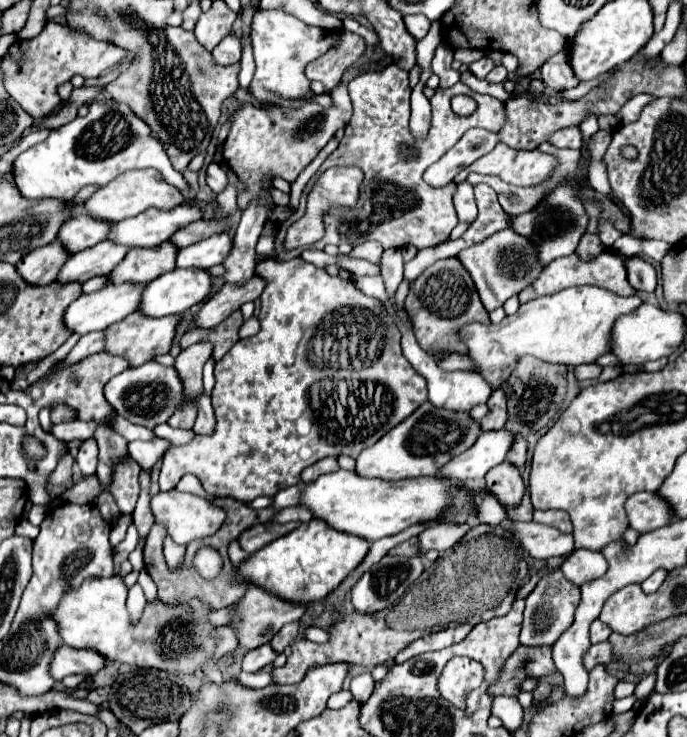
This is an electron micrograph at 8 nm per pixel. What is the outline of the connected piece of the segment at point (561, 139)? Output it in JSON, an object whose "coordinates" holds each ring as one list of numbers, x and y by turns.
{"coordinates":[[563,128,563,130,557,130,555,134,551,134,547,138,549,144,553,144,555,148,573,148,581,149,583,146,582,135,579,128]]}

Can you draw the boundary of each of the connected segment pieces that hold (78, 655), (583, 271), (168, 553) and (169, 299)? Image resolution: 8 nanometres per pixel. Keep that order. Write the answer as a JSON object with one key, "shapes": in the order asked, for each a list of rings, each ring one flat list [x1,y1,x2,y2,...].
{"shapes":[[[59,646,53,662,51,662,51,674,57,682,61,682,65,676,71,674,85,674,85,676,95,676,101,668,105,668,105,658,91,648,75,650,71,646]],[[613,248,609,250,603,250,599,256,595,256,593,260,581,260,577,254,571,254,567,258,557,258,553,260,551,264,547,264,543,268,543,272,539,274,539,278,529,284,521,294,519,294,519,300,521,302,527,302,527,300,533,300,533,298,539,298,539,296,545,296,545,294,555,294,563,288,571,288,571,286,583,286,583,284,589,284,589,286,599,286,599,288,605,288,605,290,611,290,619,296,633,296,635,294,635,288,629,284,627,280,627,268,625,268,625,262,627,262,627,256,615,252]],[[169,536,165,538,165,546,163,546,163,554,165,554,165,560,169,564,169,568,177,568,183,560,183,554,185,554,185,546,179,546,175,544]],[[175,268,145,288,139,310,145,316,163,318,181,314,195,304,203,304,211,294,211,274,201,268]]]}

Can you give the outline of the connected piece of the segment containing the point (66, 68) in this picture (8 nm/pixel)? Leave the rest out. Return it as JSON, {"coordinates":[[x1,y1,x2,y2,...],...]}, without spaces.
{"coordinates":[[49,20,37,38,17,40,3,56,1,68,5,72,5,90,9,96,15,98,15,102,19,102,23,110,27,110,35,120,39,120,61,104,61,98,57,96,59,84,69,82,75,74,81,74,83,78,97,78,123,60,127,60,127,50,99,42,85,30,69,28,67,24]]}

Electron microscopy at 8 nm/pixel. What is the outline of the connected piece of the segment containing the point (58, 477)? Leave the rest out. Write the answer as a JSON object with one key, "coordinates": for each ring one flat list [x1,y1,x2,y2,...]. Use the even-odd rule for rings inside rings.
{"coordinates":[[65,454,63,458,59,458,57,462,57,468,49,474,49,484,51,486,71,486,73,480,71,480,71,466,73,466,73,458,69,454]]}

